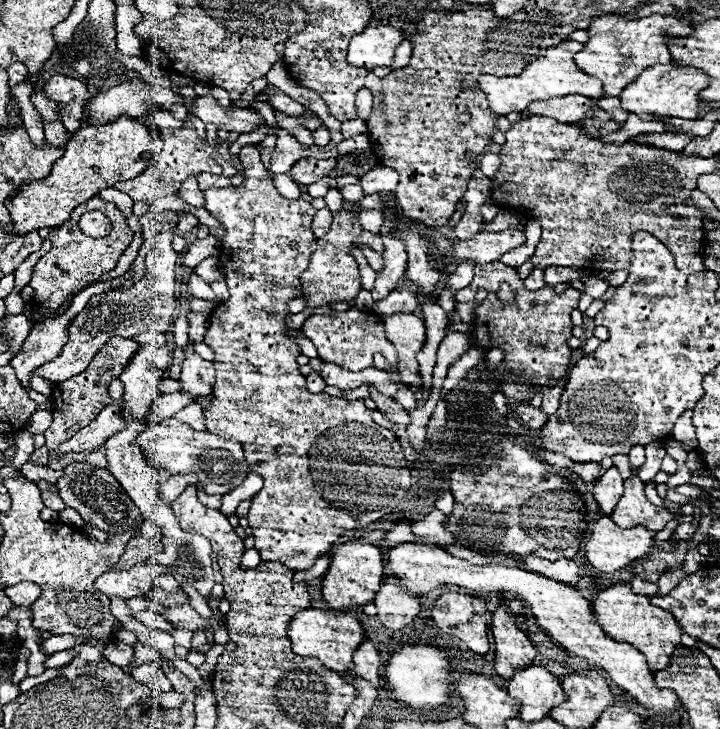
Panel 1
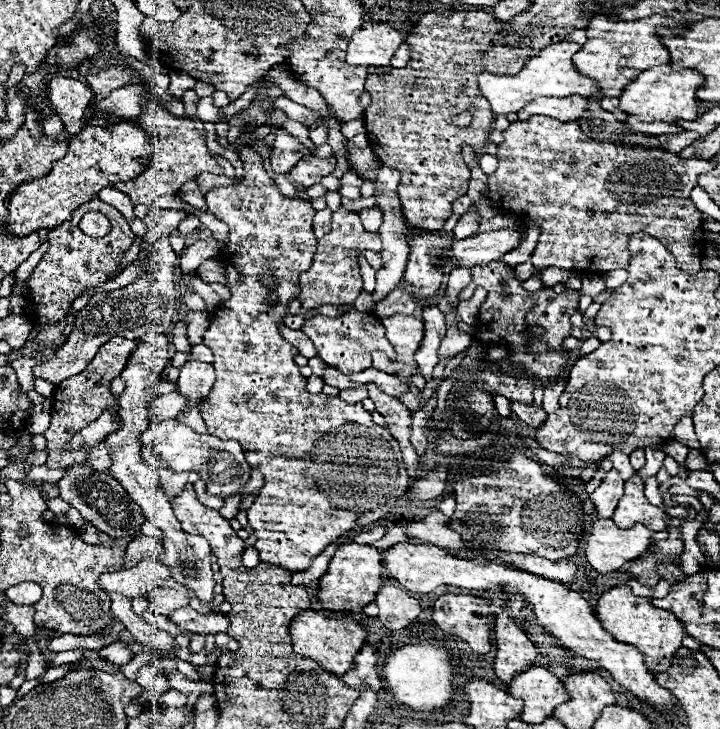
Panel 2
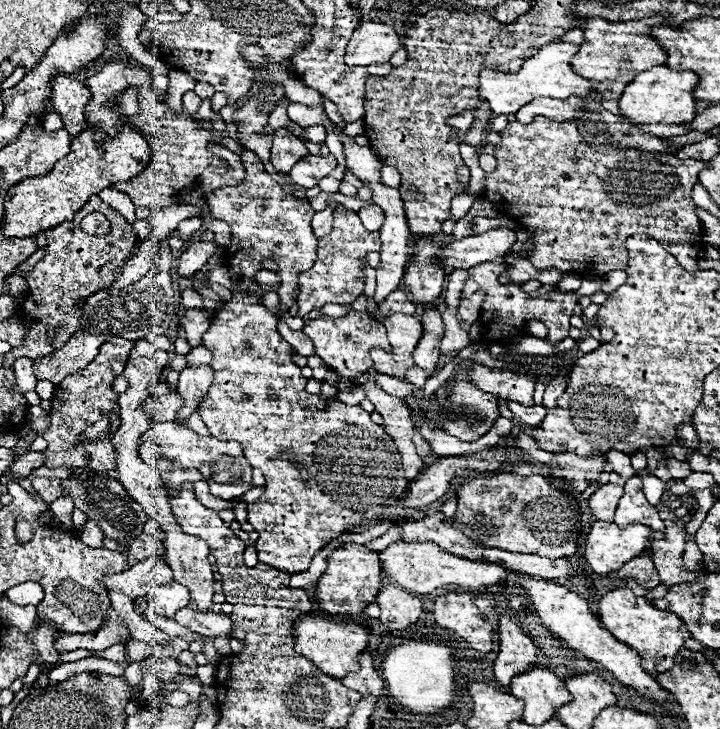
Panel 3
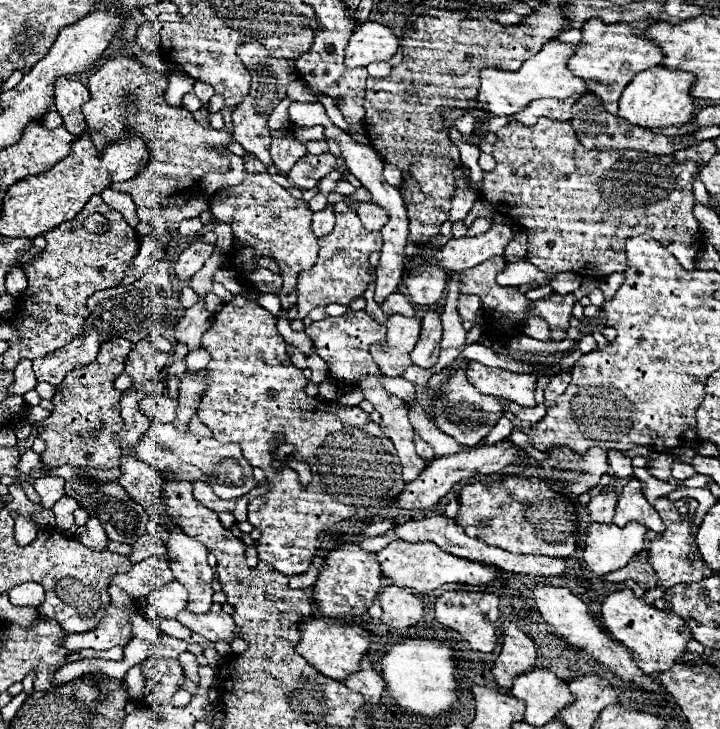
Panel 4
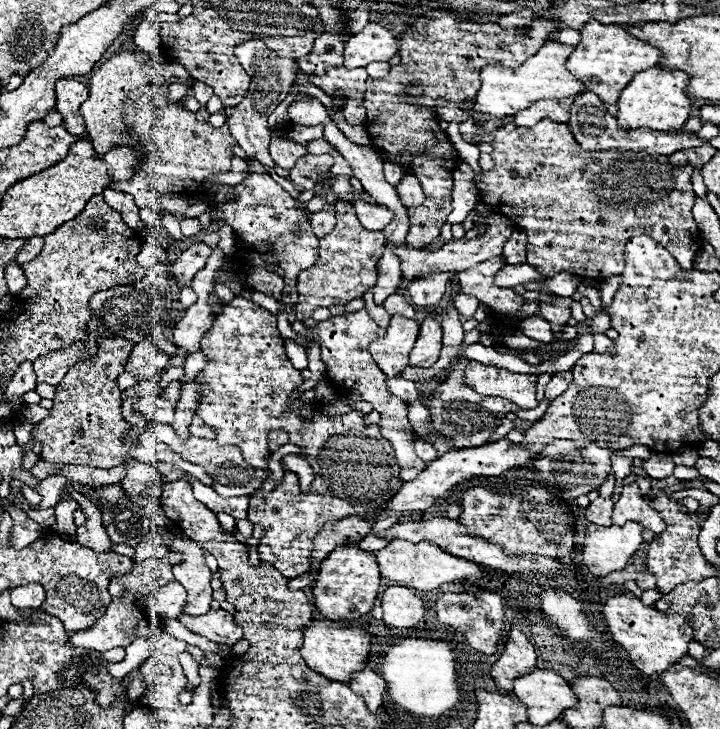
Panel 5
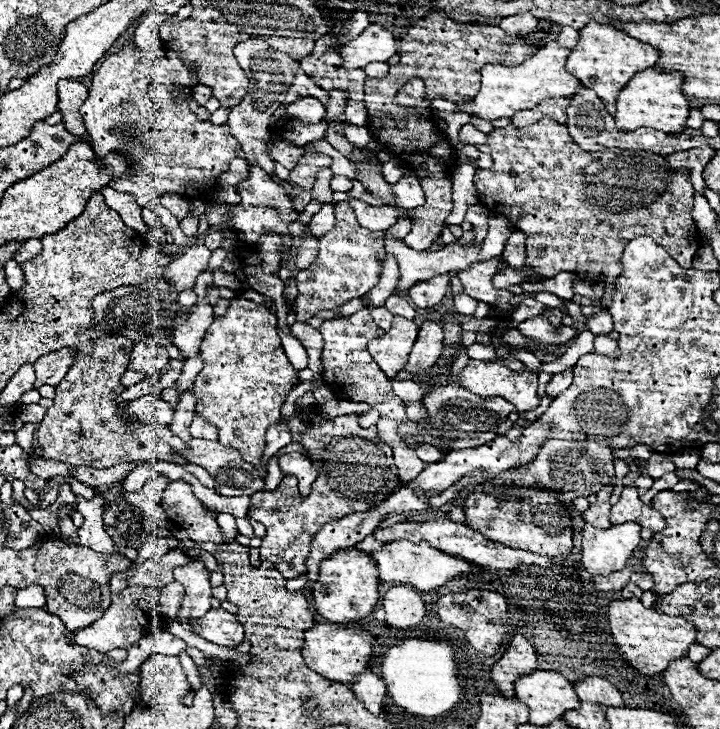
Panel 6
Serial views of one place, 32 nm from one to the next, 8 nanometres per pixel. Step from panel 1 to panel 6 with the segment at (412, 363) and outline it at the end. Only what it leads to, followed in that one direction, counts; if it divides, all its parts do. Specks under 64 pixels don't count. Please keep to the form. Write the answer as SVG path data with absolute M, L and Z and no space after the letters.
M394 316L390 330L386 330L382 338L372 340L368 344L368 352L388 378L396 378L396 374L406 366L406 356L410 354L416 336L418 324L414 320Z

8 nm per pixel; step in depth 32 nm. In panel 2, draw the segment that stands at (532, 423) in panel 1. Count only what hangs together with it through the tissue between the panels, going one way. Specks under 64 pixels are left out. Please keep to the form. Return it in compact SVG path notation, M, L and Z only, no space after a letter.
M511 402L511 411L532 428L540 428L548 414L538 406L525 405L518 402Z

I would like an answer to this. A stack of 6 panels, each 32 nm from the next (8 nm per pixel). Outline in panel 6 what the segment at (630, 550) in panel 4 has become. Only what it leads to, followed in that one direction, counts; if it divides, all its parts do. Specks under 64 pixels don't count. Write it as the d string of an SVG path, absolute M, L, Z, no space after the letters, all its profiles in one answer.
M626 522L612 528L584 526L582 532L582 564L594 576L608 576L622 570L640 544L640 530L636 522Z

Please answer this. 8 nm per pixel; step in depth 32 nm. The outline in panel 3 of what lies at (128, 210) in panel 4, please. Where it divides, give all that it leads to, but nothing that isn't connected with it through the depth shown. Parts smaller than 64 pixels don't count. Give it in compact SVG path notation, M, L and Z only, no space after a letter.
M104 188L100 194L98 194L106 204L110 204L114 210L118 210L126 220L128 224L134 224L136 216L134 216L134 204L132 200L124 194L124 192L118 192L118 190L112 190L112 188Z

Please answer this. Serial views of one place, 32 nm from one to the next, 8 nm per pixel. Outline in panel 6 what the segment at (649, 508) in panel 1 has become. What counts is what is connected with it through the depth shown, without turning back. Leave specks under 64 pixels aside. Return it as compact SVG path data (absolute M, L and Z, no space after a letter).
M624 486L618 504L612 506L610 522L612 524L636 522L636 524L640 524L644 528L650 528L652 532L662 532L664 530L662 514L658 514L652 506L646 506L640 500L636 486Z

